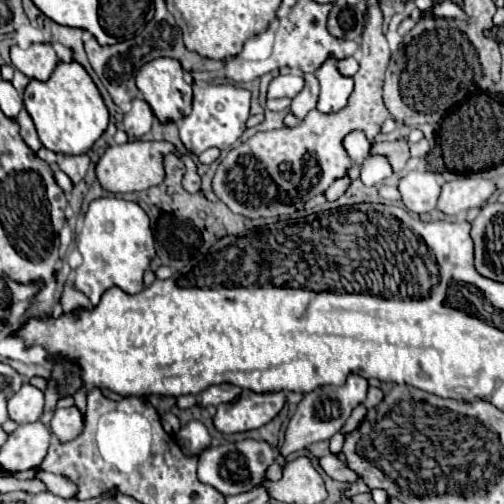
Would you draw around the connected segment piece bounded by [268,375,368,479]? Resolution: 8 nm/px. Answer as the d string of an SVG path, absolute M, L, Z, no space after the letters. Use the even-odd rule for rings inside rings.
M348 375L346 383L340 385L340 387L322 385L320 389L314 389L312 393L306 393L304 399L298 403L298 411L294 413L294 417L288 423L286 439L282 443L278 459L268 469L268 479L280 479L280 475L282 475L282 463L284 463L284 457L288 453L300 451L300 449L308 447L310 443L316 443L316 441L322 441L322 439L330 439L336 431L340 431L342 425L346 423L346 419L350 417L352 409L364 401L366 391L368 391L368 381L364 377L360 377L360 375Z

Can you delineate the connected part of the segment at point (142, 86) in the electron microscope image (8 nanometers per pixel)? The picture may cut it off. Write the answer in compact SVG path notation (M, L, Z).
M160 57L156 61L148 61L148 65L142 65L140 71L136 73L136 85L160 121L178 121L190 113L192 87L184 81L184 69L180 61L172 57Z

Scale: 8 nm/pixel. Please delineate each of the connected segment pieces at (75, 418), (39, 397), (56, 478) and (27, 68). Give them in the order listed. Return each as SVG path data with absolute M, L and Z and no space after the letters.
M76 407L70 409L56 409L52 421L50 421L50 433L60 441L68 443L70 439L76 439L82 431L82 415Z
M24 383L22 389L8 401L8 417L18 425L38 421L42 417L42 409L44 395L30 383Z
M40 473L38 479L42 479L48 487L50 493L58 495L58 497L64 497L64 499L74 499L76 493L78 493L78 487L64 475L48 475L48 473Z
M36 43L28 49L20 49L18 45L14 45L10 49L10 57L16 69L20 69L26 77L38 81L48 81L48 77L60 63L56 51L48 43Z

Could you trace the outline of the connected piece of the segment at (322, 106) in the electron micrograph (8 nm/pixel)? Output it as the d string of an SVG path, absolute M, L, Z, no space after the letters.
M328 59L318 71L316 77L320 81L320 99L318 99L318 111L340 111L344 105L348 105L348 97L352 95L354 81L350 77L342 77L336 69L336 63Z

